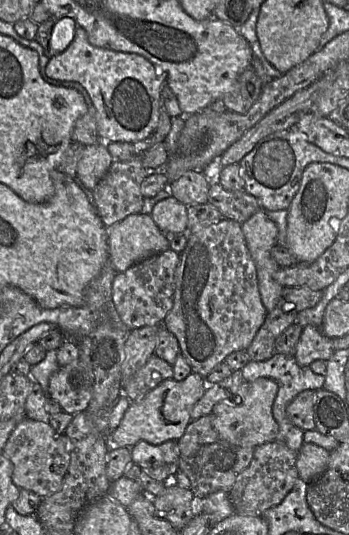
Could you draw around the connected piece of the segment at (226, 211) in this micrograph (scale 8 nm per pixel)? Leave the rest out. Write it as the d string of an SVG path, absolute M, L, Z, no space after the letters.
M219 183L210 184L208 203L214 205L224 218L240 224L261 209L258 199L245 190L228 191Z

